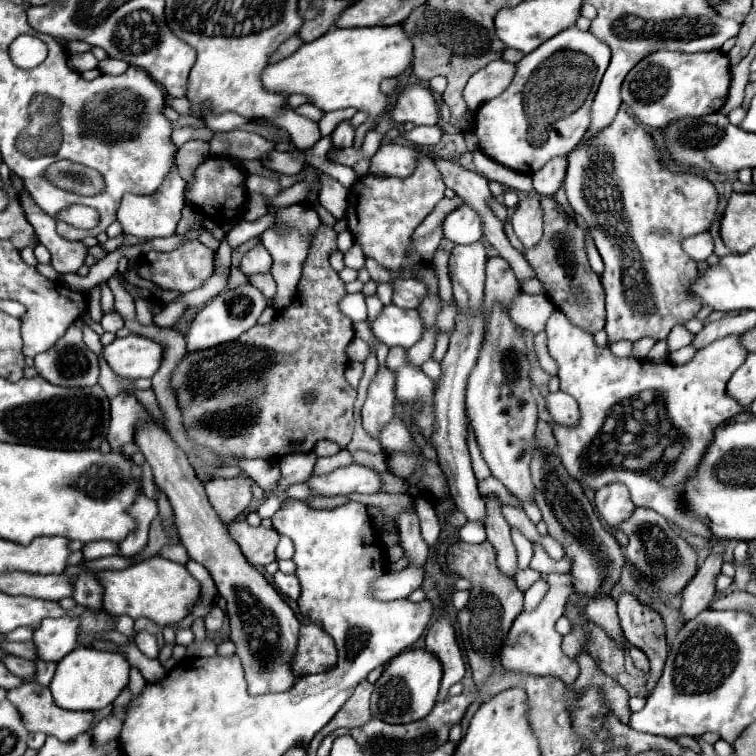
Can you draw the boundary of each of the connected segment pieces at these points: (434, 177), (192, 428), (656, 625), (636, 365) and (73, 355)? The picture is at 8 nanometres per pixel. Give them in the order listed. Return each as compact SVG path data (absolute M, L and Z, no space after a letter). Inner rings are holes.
M421 154L421 160L415 166L415 172L409 178L395 178L395 176L375 176L367 174L355 180L355 184L349 190L349 206L347 206L347 228L353 234L355 244L361 246L363 254L367 258L373 258L379 266L391 270L391 272L401 272L401 270L413 270L415 278L425 282L427 286L427 296L419 304L417 312L423 320L423 338L407 348L407 362L413 366L421 366L427 362L433 354L435 348L435 318L441 308L441 298L439 298L439 280L429 262L415 260L407 254L411 246L411 234L413 230L423 222L423 218L437 206L437 202L443 198L445 184L441 180L441 174L437 172L433 160L429 156Z
M321 224L317 228L317 232L311 238L309 256L303 262L303 274L297 286L297 296L293 304L285 308L271 324L253 326L235 342L221 344L205 352L187 354L183 362L175 368L171 386L177 394L183 412L183 424L193 442L207 446L221 456L233 454L239 458L263 460L271 460L277 456L283 458L293 452L311 452L319 440L333 440L341 448L345 448L351 442L357 390L353 390L347 384L343 372L349 364L345 348L353 340L355 332L353 322L339 310L339 300L347 294L345 284L329 264L329 254L337 248L335 240L337 232L331 226ZM247 370L253 370L259 376L265 376L265 380L269 380L265 396L257 404L241 404L241 400L233 396L233 388L237 388L235 378ZM307 392L315 392L313 404L305 402Z
M623 592L617 600L621 628L627 642L645 652L651 662L649 678L651 682L659 680L663 672L663 664L667 658L667 636L665 624L659 612L651 606L641 604L633 594Z
M553 312L545 324L549 354L559 366L561 390L573 396L581 410L581 422L575 428L569 426L553 426L553 434L557 438L557 454L565 464L567 472L583 486L599 490L609 482L623 482L635 506L647 506L671 520L677 528L697 534L705 540L711 540L709 528L689 512L683 490L685 482L699 468L709 444L713 442L715 428L729 418L741 414L745 408L727 394L727 380L731 374L745 362L747 350L741 346L741 336L731 334L721 340L715 340L707 348L701 348L695 358L687 364L673 362L651 362L651 360L635 360L635 358L617 358L605 346L597 346L593 336L579 326L575 326L563 312ZM641 392L655 392L659 402L663 404L671 426L679 430L679 456L663 468L661 476L649 476L647 472L633 472L619 464L619 458L625 454L625 446L619 444L619 432L601 432L605 420L613 412L617 404L639 396Z
M75 320L69 330L53 344L53 348L41 352L35 356L35 368L39 376L43 376L47 382L55 386L77 386L77 388L87 388L95 386L99 380L99 358L95 352L91 352L85 342L83 342L83 320Z

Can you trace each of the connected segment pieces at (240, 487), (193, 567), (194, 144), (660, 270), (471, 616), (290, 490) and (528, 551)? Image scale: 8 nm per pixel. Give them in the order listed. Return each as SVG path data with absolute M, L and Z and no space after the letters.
M249 476L239 478L215 478L205 484L205 492L209 496L211 506L219 514L219 518L229 524L237 516L243 514L243 510L253 500L251 488L255 486L255 480Z
M191 558L187 560L187 570L197 578L197 582L201 584L201 596L197 600L197 606L193 608L193 612L184 618L182 622L188 622L187 620L194 620L195 618L205 618L209 614L209 610L217 604L219 600L219 594L217 594L217 588L215 588L215 582L211 578L211 574L199 564L199 562L193 562Z
M191 140L187 144L183 144L177 152L177 166L179 166L179 174L181 178L187 182L185 190L189 190L191 182L193 182L193 172L199 168L199 164L203 164L209 158L209 144L201 142L201 140Z
M619 108L615 120L595 136L583 140L567 154L565 192L575 214L581 214L587 230L605 262L601 276L607 294L607 344L617 340L641 340L643 336L667 338L675 324L685 324L701 310L701 302L691 294L699 270L681 244L693 234L711 228L719 206L719 192L701 174L689 170L671 170L665 166L651 134L647 134L625 108Z
M455 542L455 546L451 546L445 556L447 570L459 574L461 578L473 584L469 590L471 598L467 606L457 614L457 622L459 622L461 640L463 640L477 686L481 686L487 676L491 676L493 672L501 668L497 664L497 650L501 648L503 638L509 632L513 620L523 610L523 592L517 588L513 578L505 576L499 570L495 558L497 558L497 552L489 542L483 542L483 544Z
M295 484L295 486L287 486L285 488L285 496L289 498L297 498L297 500L307 500L309 496L313 496L307 488L307 484Z
M511 528L511 534L513 534L513 544L517 548L519 570L525 570L525 568L529 568L529 562L531 562L531 556L533 556L533 544L516 528Z

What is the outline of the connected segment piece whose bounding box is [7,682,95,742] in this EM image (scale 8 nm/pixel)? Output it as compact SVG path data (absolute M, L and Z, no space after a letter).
M23 682L19 688L13 688L7 692L9 702L17 708L17 712L21 714L25 728L29 732L43 732L47 736L57 736L59 740L71 740L75 736L79 736L81 732L87 732L93 726L93 712L71 712L71 710L61 710L53 698L49 688L37 684L37 682Z

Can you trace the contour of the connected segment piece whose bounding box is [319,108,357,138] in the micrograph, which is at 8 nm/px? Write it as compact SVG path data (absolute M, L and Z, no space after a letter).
M347 108L347 110L337 110L337 112L329 112L329 114L325 114L325 116L321 118L321 122L319 122L321 138L329 136L329 134L337 128L337 124L341 124L343 120L349 120L355 112L357 112L355 108Z

